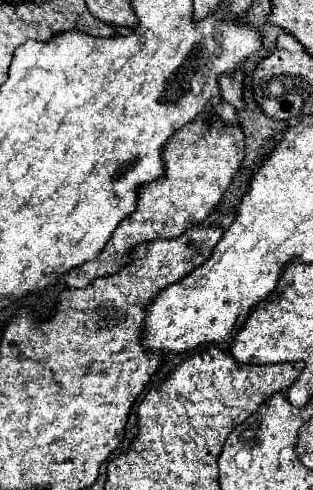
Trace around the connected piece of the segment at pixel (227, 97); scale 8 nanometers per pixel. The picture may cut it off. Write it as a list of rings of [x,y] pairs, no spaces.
[[[237,70],[233,76],[219,78],[219,88],[221,88],[223,100],[237,110],[245,110],[245,106],[247,106],[243,100],[243,90],[245,90],[243,78],[245,78],[245,74],[241,70]]]

